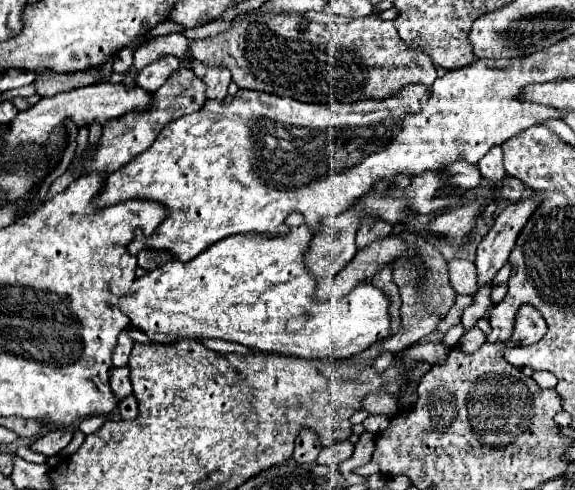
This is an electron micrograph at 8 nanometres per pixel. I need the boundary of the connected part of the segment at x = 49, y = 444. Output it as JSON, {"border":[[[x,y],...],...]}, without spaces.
{"border":[[[46,430],[36,442],[30,444],[30,448],[44,456],[54,456],[72,440],[72,434],[72,430]]]}

